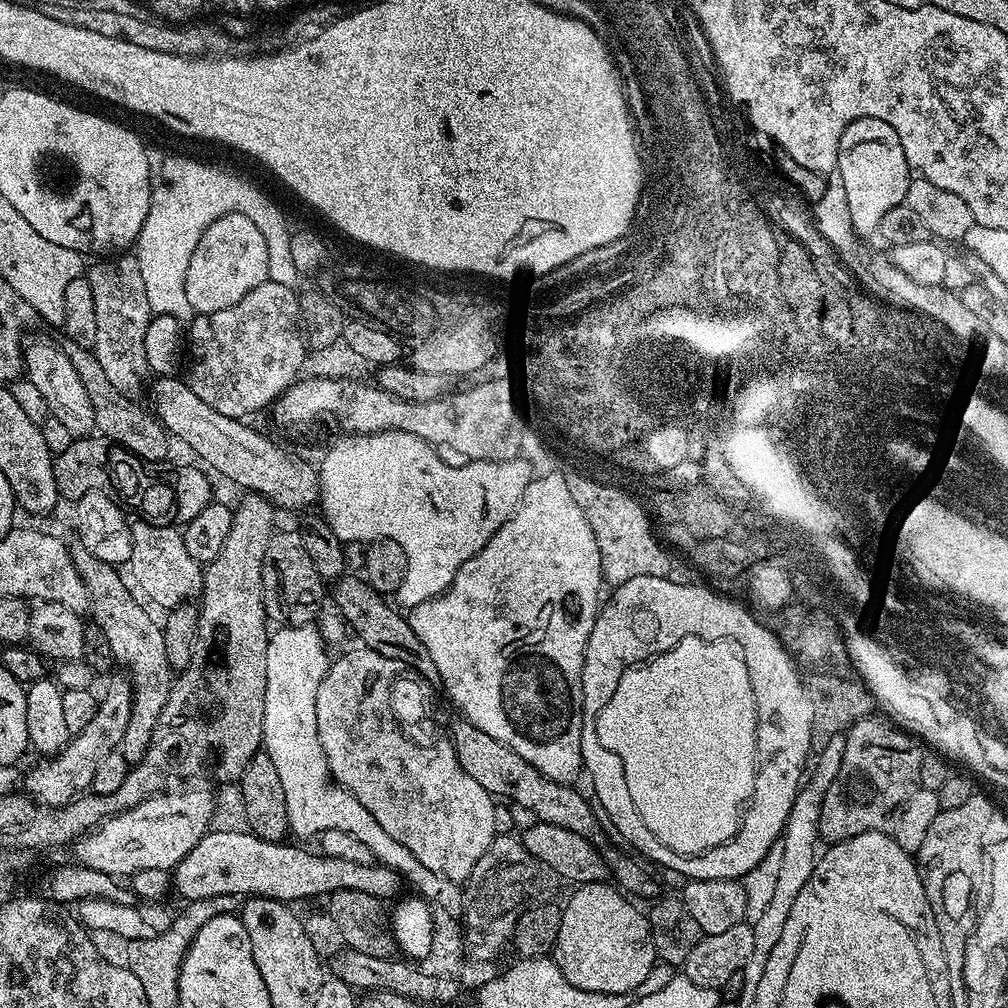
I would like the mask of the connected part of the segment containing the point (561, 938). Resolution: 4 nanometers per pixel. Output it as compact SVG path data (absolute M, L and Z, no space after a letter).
M586 883L575 890L561 909L558 938L552 951L552 959L559 966L563 977L578 989L592 993L635 993L658 962L647 915L628 902L628 898L611 883Z

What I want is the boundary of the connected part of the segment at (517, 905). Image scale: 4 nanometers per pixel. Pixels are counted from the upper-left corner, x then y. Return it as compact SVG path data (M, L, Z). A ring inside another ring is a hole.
M496 835L491 846L486 850L486 854L482 854L482 858L478 858L474 870L468 875L462 888L464 894L463 943L468 956L474 959L495 961L497 959L495 956L499 954L504 944L506 946L511 941L514 926L525 908L535 905L545 898L555 897L552 895L556 892L556 883L558 883L556 873L550 866L546 866L546 862L538 862L538 858L534 858L534 854L530 854L530 850L526 850L523 839L516 837L515 840L512 836Z

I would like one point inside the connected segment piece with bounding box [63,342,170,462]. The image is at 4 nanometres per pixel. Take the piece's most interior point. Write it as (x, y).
(118, 417)

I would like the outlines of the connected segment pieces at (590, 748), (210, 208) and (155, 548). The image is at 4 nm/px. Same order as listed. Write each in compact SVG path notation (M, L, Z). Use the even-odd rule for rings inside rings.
M630 578L630 582L615 585L611 589L612 597L607 597L606 603L597 611L594 630L590 630L590 638L586 642L584 651L584 669L582 670L582 694L584 695L584 721L582 722L582 765L586 776L592 779L592 788L596 791L595 803L599 811L604 812L612 819L616 832L628 844L637 848L635 851L641 857L649 856L656 866L663 866L670 870L678 870L688 880L740 880L770 850L770 846L781 839L781 832L787 826L787 815L795 802L795 796L799 794L802 781L806 776L804 759L808 751L813 751L812 737L808 735L809 709L805 703L804 693L793 676L792 668L784 653L780 652L772 636L764 632L763 628L757 628L752 620L741 612L741 607L735 599L721 594L708 586L678 586L668 582L665 578ZM700 610L708 610L708 626L700 627ZM687 636L703 636L705 640L722 640L731 642L738 649L746 662L746 670L750 674L750 682L754 690L754 702L756 703L756 733L752 740L758 753L756 765L756 777L754 778L754 790L752 798L748 801L740 822L740 828L725 844L714 846L711 852L705 852L702 856L687 856L678 854L666 846L666 842L658 842L650 830L646 830L646 822L642 822L642 814L634 806L634 798L630 798L630 786L626 786L626 774L618 754L614 750L606 750L602 746L602 738L598 738L598 718L602 710L606 710L606 702L614 698L614 690L618 690L618 682L622 674L626 674L628 668L635 668L643 664L645 660L653 660L655 656L661 656L663 652L674 650L674 646L681 644Z
M168 156L160 164L160 177L155 177L150 210L134 245L134 255L142 270L152 313L170 315L181 322L191 321L194 313L186 298L186 266L190 266L190 254L194 254L194 246L198 246L202 234L206 234L208 227L226 214L242 214L250 218L250 222L258 226L262 238L266 238L269 280L287 288L299 285L302 275L294 266L290 251L293 229L288 228L283 210L262 189L212 164L203 164L188 156Z
M139 518L133 521L130 524L133 552L127 563L127 567L132 568L131 583L137 589L140 587L163 610L176 608L181 602L195 601L204 591L204 573L201 564L186 551L181 529L176 526L153 528Z

